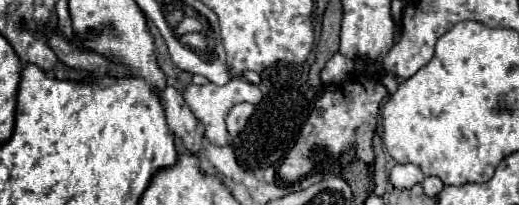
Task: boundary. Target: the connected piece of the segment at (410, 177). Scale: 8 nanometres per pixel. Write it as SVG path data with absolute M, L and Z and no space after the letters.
M397 164L391 170L391 184L395 188L413 188L415 184L421 184L423 178L425 176L421 174L421 170L413 164Z

